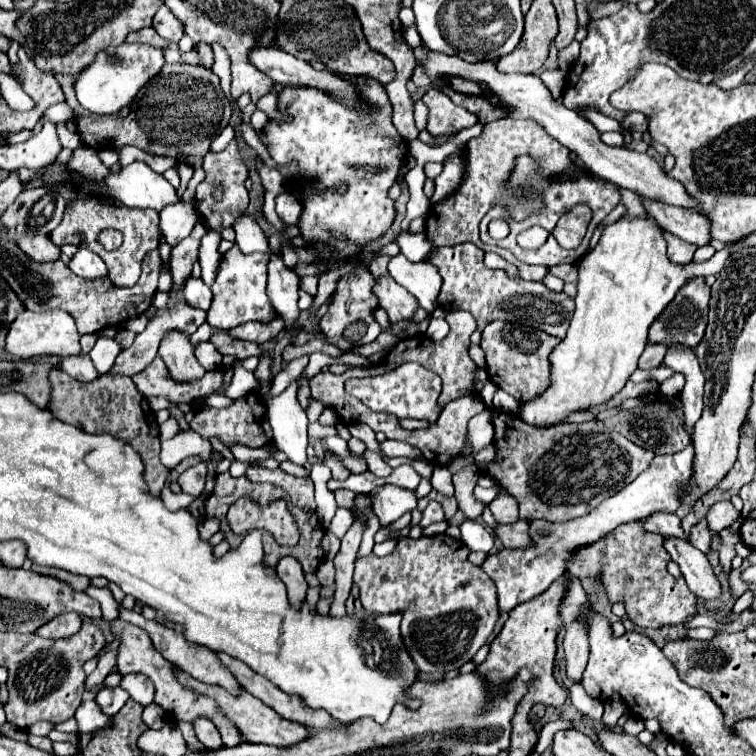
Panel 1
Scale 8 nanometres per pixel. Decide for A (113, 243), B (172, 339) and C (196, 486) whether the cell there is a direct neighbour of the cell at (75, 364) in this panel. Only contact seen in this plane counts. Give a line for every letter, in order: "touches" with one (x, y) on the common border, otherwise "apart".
A: apart
B: apart
C: apart

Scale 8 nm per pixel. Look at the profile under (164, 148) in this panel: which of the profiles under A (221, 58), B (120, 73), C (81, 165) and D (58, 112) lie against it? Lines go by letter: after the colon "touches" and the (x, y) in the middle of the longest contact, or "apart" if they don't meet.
A: touches (220, 87)
B: touches (82, 105)
C: touches (91, 147)
D: touches (70, 108)

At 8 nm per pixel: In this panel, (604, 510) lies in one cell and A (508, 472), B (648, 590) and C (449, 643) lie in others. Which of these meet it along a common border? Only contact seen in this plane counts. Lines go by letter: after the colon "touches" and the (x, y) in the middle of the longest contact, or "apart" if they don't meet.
A: touches (597, 504)
B: touches (598, 541)
C: touches (494, 584)

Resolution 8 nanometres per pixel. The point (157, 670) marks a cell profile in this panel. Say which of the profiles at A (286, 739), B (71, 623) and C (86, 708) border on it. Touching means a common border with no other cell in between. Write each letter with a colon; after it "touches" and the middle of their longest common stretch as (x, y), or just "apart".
A: touches (210, 698)
B: apart
C: apart

